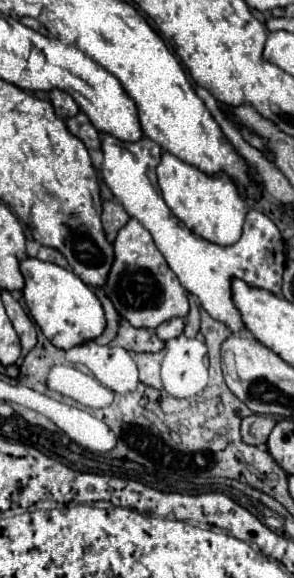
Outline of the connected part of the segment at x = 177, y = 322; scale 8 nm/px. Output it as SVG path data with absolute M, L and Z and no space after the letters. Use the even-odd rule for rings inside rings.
M175 317L175 319L169 319L169 321L161 323L161 325L155 329L155 333L157 333L157 337L159 337L161 341L169 341L169 339L173 339L173 337L179 337L179 335L183 333L183 327L185 327L185 321L183 321L181 317Z

